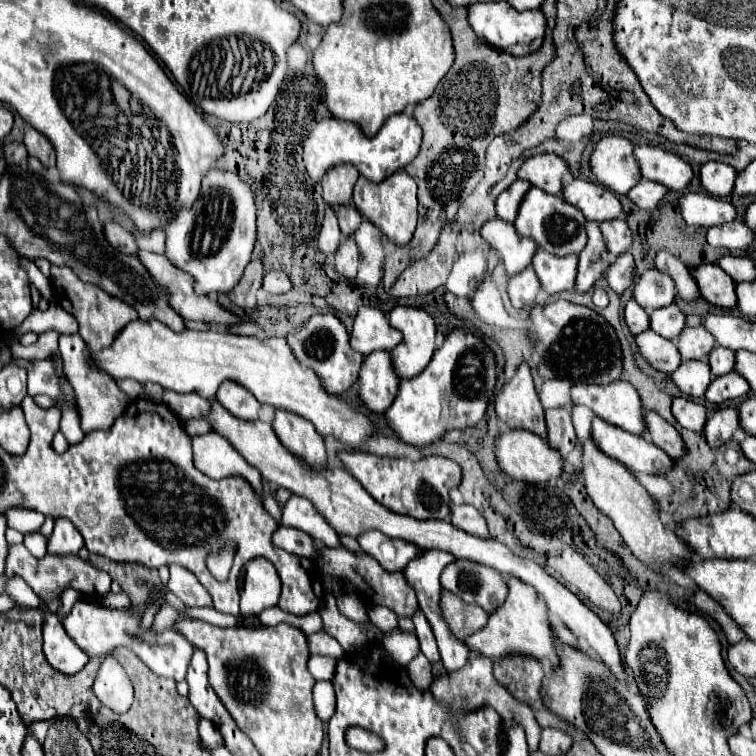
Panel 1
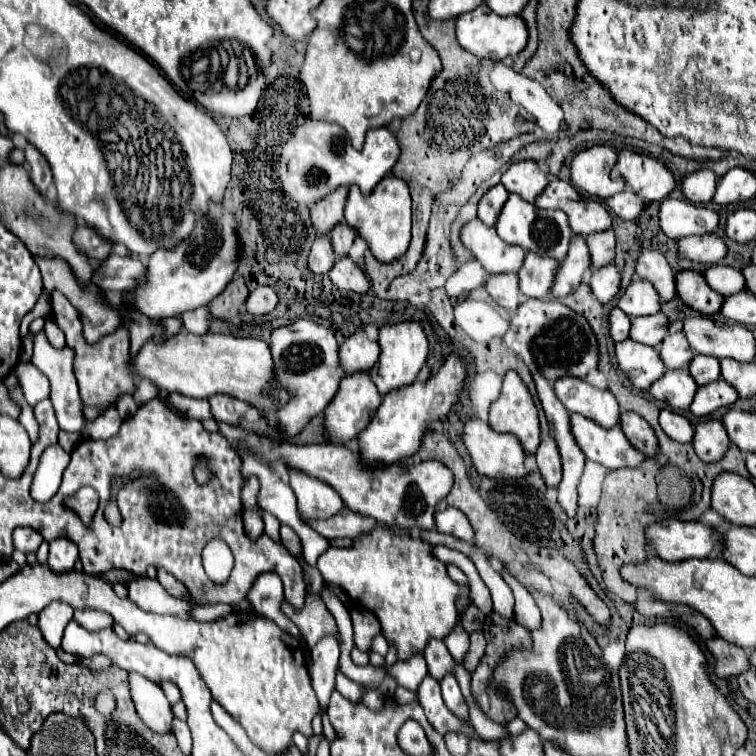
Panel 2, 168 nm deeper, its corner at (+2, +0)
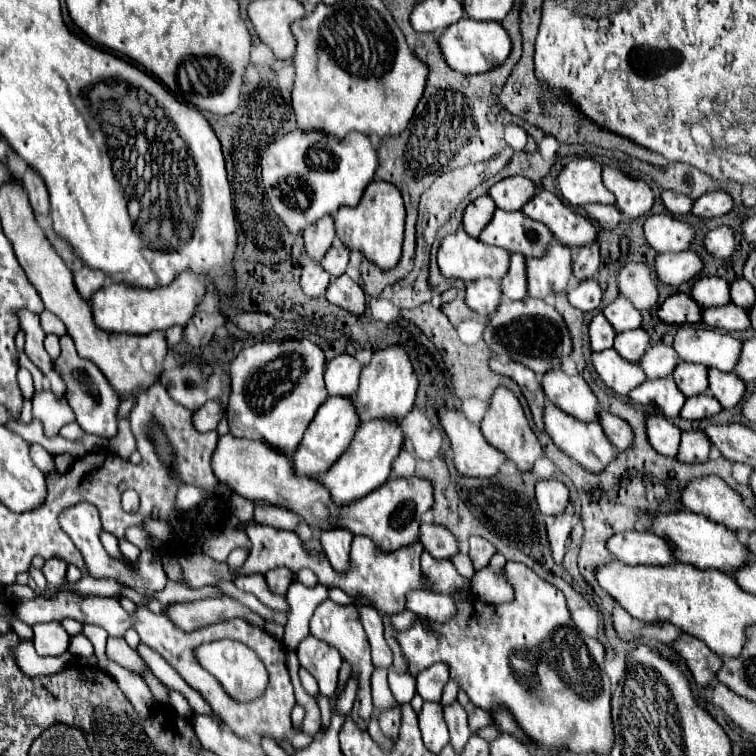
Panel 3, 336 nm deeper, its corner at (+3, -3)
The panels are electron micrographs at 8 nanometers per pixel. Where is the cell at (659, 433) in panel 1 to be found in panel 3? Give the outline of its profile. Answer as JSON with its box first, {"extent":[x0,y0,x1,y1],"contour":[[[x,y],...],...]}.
{"extent":[600,410,634,452],"contour":[[[600,410],[600,424],[602,424],[608,440],[616,446],[618,452],[626,452],[626,448],[630,448],[630,444],[634,444],[632,428],[622,418],[618,418],[606,410]]]}

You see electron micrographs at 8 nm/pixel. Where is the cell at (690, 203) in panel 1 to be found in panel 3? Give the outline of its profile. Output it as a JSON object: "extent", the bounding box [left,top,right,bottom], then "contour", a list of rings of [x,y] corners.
{"extent":[644,214,696,252],"contour":[[[652,214],[644,222],[644,234],[656,252],[680,252],[692,246],[696,230],[690,222],[670,214]]]}

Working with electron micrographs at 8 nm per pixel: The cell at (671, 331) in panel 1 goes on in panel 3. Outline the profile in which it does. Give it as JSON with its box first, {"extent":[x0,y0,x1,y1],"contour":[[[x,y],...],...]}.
{"extent":[614,328,650,362],"contour":[[[644,328],[620,332],[614,340],[614,348],[618,350],[618,354],[630,362],[638,362],[648,346],[650,346],[650,334]]]}

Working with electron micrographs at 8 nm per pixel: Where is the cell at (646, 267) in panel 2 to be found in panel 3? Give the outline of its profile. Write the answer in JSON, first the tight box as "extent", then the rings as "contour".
{"extent":[618,262,658,310],"contour":[[[642,262],[626,264],[618,274],[620,294],[626,296],[638,310],[646,310],[658,304],[658,282],[652,272]]]}

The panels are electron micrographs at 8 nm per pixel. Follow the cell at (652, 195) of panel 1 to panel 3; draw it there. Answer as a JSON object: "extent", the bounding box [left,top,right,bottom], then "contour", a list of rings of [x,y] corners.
{"extent":[586,204,622,230],"contour":[[[586,204],[586,216],[594,222],[602,224],[604,228],[612,230],[622,220],[622,212],[618,212],[616,204]]]}

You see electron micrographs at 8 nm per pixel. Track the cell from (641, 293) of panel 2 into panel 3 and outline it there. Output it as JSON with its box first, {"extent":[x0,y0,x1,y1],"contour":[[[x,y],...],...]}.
{"extent":[604,296,642,332],"contour":[[[618,296],[612,304],[608,304],[604,308],[604,316],[610,320],[616,332],[624,332],[624,330],[642,326],[642,312],[638,312],[638,308],[634,308],[632,304],[628,304],[624,296]]]}

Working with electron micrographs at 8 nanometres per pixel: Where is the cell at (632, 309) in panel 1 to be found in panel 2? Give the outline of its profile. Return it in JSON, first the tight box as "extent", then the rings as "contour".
{"extent":[609,307,631,343],"contour":[[[613,307],[613,309],[611,309],[611,313],[609,313],[609,335],[611,335],[611,339],[613,339],[615,343],[617,343],[617,341],[627,339],[629,327],[631,327],[629,317],[627,317],[621,309]]]}

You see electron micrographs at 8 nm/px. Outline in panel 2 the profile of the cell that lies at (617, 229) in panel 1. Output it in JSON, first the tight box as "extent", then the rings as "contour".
{"extent":[585,231,615,267],"contour":[[[603,231],[603,233],[593,233],[591,237],[585,237],[589,255],[591,255],[591,267],[605,267],[613,261],[615,257],[615,235],[613,231]]]}

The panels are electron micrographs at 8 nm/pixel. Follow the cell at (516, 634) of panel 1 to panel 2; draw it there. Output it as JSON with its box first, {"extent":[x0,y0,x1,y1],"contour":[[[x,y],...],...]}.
{"extent":[443,623,469,661],"contour":[[[457,623],[453,629],[451,629],[451,633],[449,635],[445,635],[443,637],[443,643],[447,645],[447,649],[449,649],[449,653],[455,657],[455,661],[463,661],[463,657],[467,655],[467,651],[469,651],[469,635],[465,633],[465,629]]]}

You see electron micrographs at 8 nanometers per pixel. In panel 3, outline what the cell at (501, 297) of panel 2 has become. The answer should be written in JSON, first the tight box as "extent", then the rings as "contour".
{"extent":[466,278,502,316],"contour":[[[490,278],[468,282],[466,304],[482,316],[492,316],[494,308],[498,308],[498,304],[502,302],[502,290],[498,288],[498,284],[498,280]]]}

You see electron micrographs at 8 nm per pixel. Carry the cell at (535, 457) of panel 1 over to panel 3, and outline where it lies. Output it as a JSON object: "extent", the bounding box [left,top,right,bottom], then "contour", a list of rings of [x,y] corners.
{"extent":[438,408,506,478],"contour":[[[440,408],[438,412],[444,432],[450,438],[456,470],[464,476],[492,478],[500,472],[500,466],[506,462],[506,456],[486,442],[480,432],[480,426],[466,420],[458,410]]]}

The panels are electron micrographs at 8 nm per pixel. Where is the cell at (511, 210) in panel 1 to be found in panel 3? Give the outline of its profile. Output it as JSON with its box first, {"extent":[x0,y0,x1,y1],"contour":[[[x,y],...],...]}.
{"extent":[462,194,496,238],"contour":[[[488,194],[476,198],[474,202],[468,204],[468,208],[466,208],[466,212],[464,212],[464,220],[462,220],[464,230],[466,230],[470,236],[478,238],[480,232],[486,228],[486,224],[492,220],[494,210],[496,210],[496,204],[494,204],[494,200],[490,200]]]}

